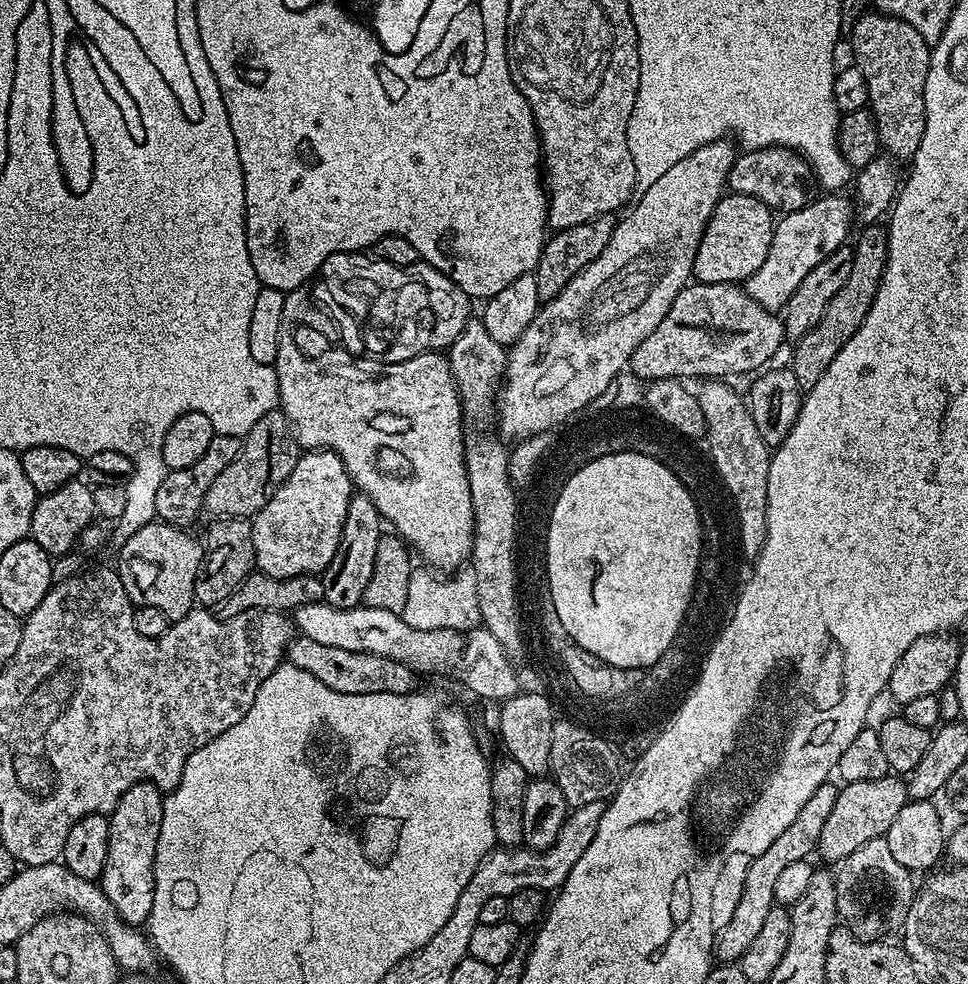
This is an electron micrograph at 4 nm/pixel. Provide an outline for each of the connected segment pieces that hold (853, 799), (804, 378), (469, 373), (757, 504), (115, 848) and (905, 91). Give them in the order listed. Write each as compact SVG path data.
M889 774L874 778L874 782L850 782L844 784L836 793L834 811L822 826L822 838L818 856L824 860L839 862L845 860L862 842L870 842L879 836L887 837L890 822L898 815L898 810L908 804L908 785L899 775Z
M868 226L863 229L864 233L857 238L856 244L852 248L852 265L850 266L850 275L842 285L842 290L830 298L830 306L826 306L826 314L802 337L795 341L792 352L792 361L790 367L794 378L798 378L798 386L801 390L807 390L822 378L826 366L834 362L838 350L846 346L848 339L862 326L866 314L872 305L872 299L876 293L876 288L880 285L880 276L884 273L884 263L888 257L888 234L883 227Z
M472 318L462 330L462 334L458 334L458 338L454 338L452 345L446 349L446 355L456 388L460 391L462 419L466 429L464 465L468 471L474 510L472 532L510 534L513 522L512 495L508 491L507 477L504 476L505 461L509 458L510 448L494 433L493 427L492 430L490 428L490 420L495 421L498 416L498 397L508 365L505 345L490 338L483 319Z
M708 378L701 383L696 394L703 404L708 424L711 424L712 448L716 463L724 473L724 479L735 493L743 521L743 536L746 548L742 551L748 558L760 553L766 538L766 478L770 474L772 452L768 445L760 442L756 435L758 426L754 426L754 418L750 414L745 397L731 388L731 383L720 378Z
M144 780L141 784L130 786L108 816L110 842L106 850L106 866L98 883L110 900L110 906L114 906L121 918L133 926L143 925L154 906L154 854L158 850L163 809L161 789Z
M869 10L852 24L852 56L854 67L866 78L868 108L876 119L881 149L897 161L907 161L924 137L924 83L932 57L929 44L910 22Z

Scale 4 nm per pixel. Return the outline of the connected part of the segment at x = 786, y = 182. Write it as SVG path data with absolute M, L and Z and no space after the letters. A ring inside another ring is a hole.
M787 146L753 148L741 151L730 166L728 188L732 192L758 198L767 208L783 214L808 205L814 196L814 177L804 157Z

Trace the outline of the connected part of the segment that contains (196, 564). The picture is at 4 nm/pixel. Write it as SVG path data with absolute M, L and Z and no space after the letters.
M153 522L130 534L130 538L119 545L120 557L114 563L114 570L136 608L154 606L162 610L170 622L180 620L192 611L196 604L196 579L206 548L190 533L173 524Z

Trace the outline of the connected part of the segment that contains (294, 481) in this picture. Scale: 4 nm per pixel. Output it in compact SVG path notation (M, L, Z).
M327 450L305 451L274 498L251 517L256 568L274 578L323 573L338 550L346 506L350 506L353 494L352 479L338 454Z

